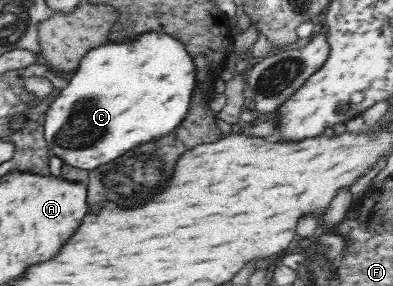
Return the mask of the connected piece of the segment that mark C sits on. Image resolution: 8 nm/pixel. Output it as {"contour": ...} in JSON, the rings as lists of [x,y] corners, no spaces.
{"contour":[[[152,30],[140,32],[125,41],[112,42],[108,39],[84,54],[68,85],[56,100],[45,106],[45,142],[64,163],[92,171],[132,153],[140,145],[174,134],[188,116],[196,87],[196,65],[180,40]]]}

